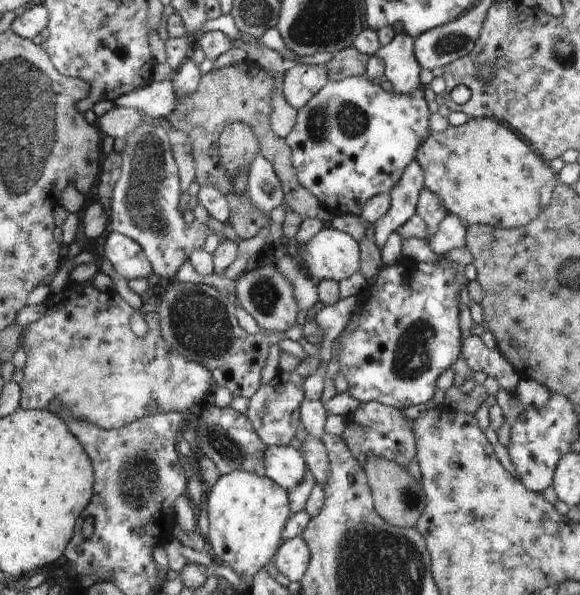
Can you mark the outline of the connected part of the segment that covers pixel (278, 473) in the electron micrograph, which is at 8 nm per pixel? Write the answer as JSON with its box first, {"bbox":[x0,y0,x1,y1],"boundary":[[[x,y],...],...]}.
{"bbox":[264,446,309,492],"boundary":[[[267,446],[264,463],[265,476],[285,492],[295,490],[309,471],[303,454],[290,446]]]}

